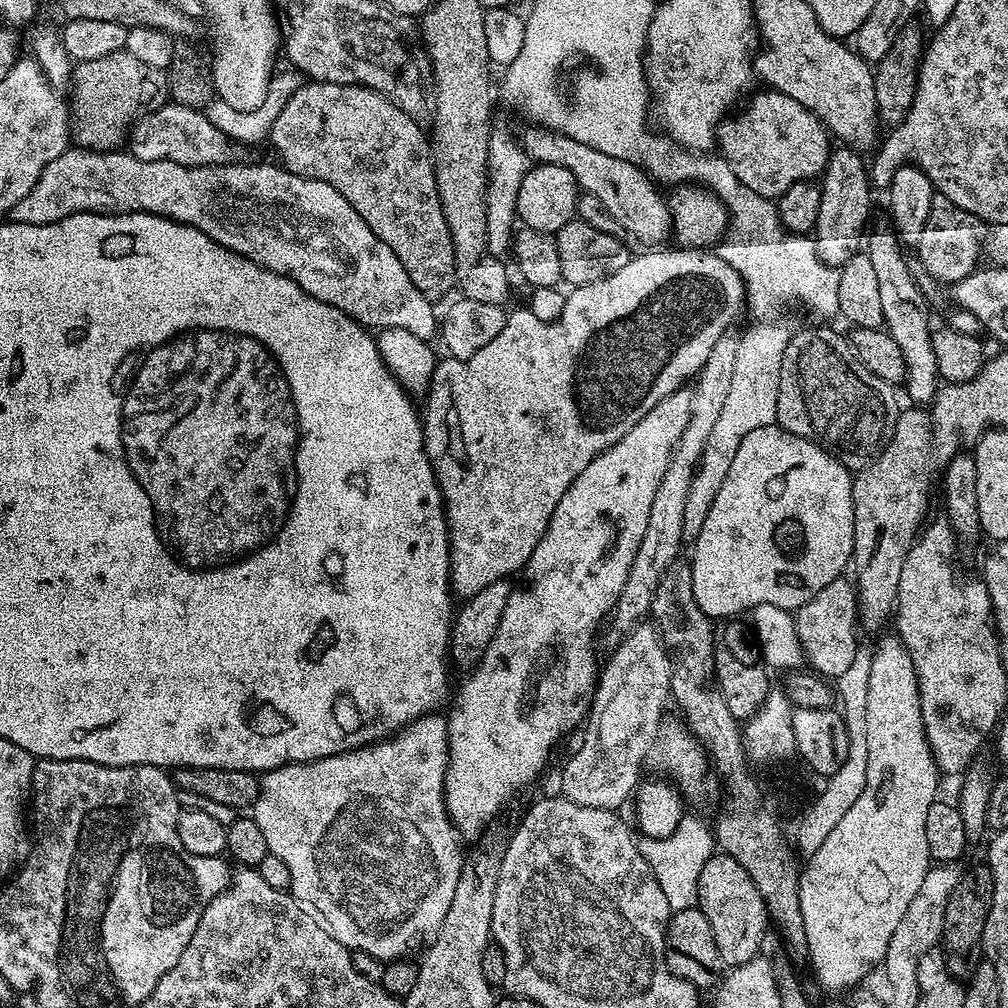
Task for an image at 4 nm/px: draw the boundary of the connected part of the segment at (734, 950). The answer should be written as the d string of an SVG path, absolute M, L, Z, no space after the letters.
M714 854L702 866L702 874L698 874L698 898L696 899L702 914L710 922L710 930L714 930L714 943L718 946L718 954L725 966L735 966L742 962L750 962L750 958L761 955L764 944L764 931L769 931L768 908L764 905L762 894L758 894L758 886L734 862L734 858L723 854Z

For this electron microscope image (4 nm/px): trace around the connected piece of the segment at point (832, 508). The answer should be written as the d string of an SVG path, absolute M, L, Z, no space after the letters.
M779 424L770 426L758 426L758 430L750 430L746 438L742 438L742 446L738 446L738 454L734 454L734 463L726 474L726 482L718 490L710 510L706 514L706 522L702 522L702 530L696 536L691 545L692 557L692 589L694 590L694 602L698 602L707 616L713 618L736 618L747 613L754 606L769 604L770 606L782 606L789 610L801 608L806 602L822 590L822 586L830 586L830 582L841 579L846 569L852 562L854 550L854 502L852 501L852 478L853 473L842 466L829 454L821 444L802 438L798 434L790 434Z

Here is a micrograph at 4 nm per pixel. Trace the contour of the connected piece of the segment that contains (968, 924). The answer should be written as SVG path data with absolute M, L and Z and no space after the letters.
M980 862L973 868L964 868L958 878L958 886L950 890L950 902L946 902L946 918L942 922L940 944L944 950L946 966L950 974L964 982L974 974L982 959L982 934L986 930L986 918L994 898L994 874L987 863Z

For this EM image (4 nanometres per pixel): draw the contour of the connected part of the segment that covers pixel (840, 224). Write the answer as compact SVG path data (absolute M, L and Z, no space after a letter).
M851 146L836 147L829 151L828 161L818 180L820 205L814 239L818 258L822 258L822 262L831 268L839 269L840 265L861 251L862 237L869 227L868 215L872 212L874 185L870 179L869 165L860 157L863 155L857 149Z

